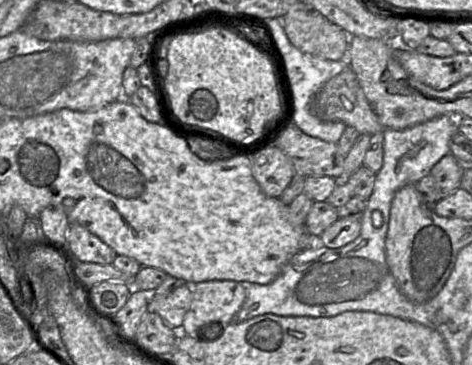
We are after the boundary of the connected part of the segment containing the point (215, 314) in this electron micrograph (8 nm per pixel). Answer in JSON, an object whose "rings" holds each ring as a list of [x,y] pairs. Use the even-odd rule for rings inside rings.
{"rings":[[[212,280],[192,285],[192,302],[184,316],[180,333],[201,342],[217,340],[235,319],[246,296],[243,284],[232,280]]]}

